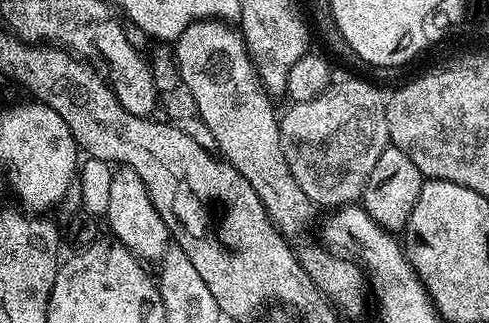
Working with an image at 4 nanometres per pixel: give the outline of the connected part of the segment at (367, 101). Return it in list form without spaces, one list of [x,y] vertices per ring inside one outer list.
[[[350,78],[347,82],[338,82],[335,81],[333,84],[326,87],[324,92],[320,92],[313,98],[312,100],[304,100],[303,102],[295,102],[293,104],[287,105],[287,110],[284,109],[280,114],[280,121],[278,123],[278,127],[280,128],[280,148],[284,148],[284,160],[288,160],[288,168],[292,168],[292,177],[296,180],[296,184],[300,184],[300,188],[304,192],[304,196],[308,196],[308,200],[315,207],[318,206],[334,206],[330,208],[341,208],[343,206],[349,206],[351,204],[357,203],[359,199],[362,197],[362,193],[364,192],[364,188],[366,187],[366,181],[368,180],[368,176],[372,176],[372,167],[376,165],[376,160],[380,160],[380,152],[384,152],[387,146],[390,145],[390,137],[388,136],[388,116],[386,115],[386,98],[384,94],[381,94],[380,91],[377,90],[376,87],[373,86],[370,82],[361,82],[358,78]]]

